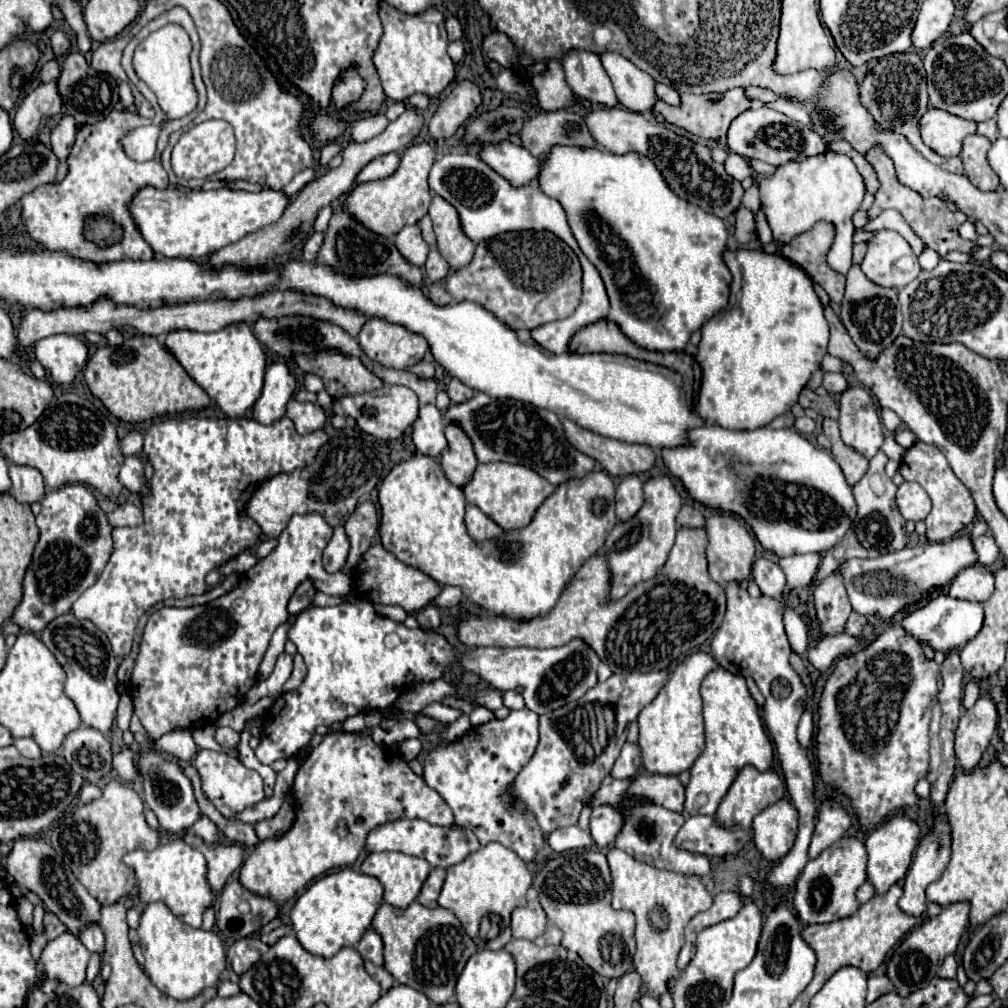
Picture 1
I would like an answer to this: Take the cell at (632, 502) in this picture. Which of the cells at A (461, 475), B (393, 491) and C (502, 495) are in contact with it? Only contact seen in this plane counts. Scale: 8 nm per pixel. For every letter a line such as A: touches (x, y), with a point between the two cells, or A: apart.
A: apart
B: touches (614, 503)
C: apart

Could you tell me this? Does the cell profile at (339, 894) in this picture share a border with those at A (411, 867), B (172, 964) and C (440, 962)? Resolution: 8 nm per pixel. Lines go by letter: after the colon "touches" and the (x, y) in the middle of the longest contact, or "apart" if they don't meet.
A: touches (377, 880)
B: apart
C: touches (374, 914)

